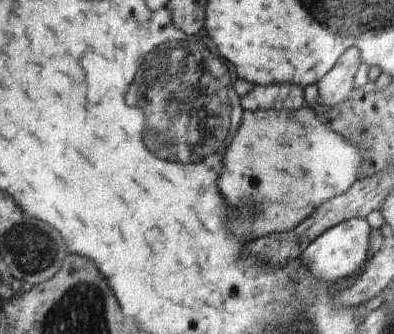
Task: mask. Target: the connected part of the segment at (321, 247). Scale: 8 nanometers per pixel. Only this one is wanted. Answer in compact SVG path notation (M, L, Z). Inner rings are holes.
M350 218L330 227L318 235L301 254L301 262L307 265L312 277L318 282L333 284L339 279L355 277L367 266L369 251L369 227L365 218Z

